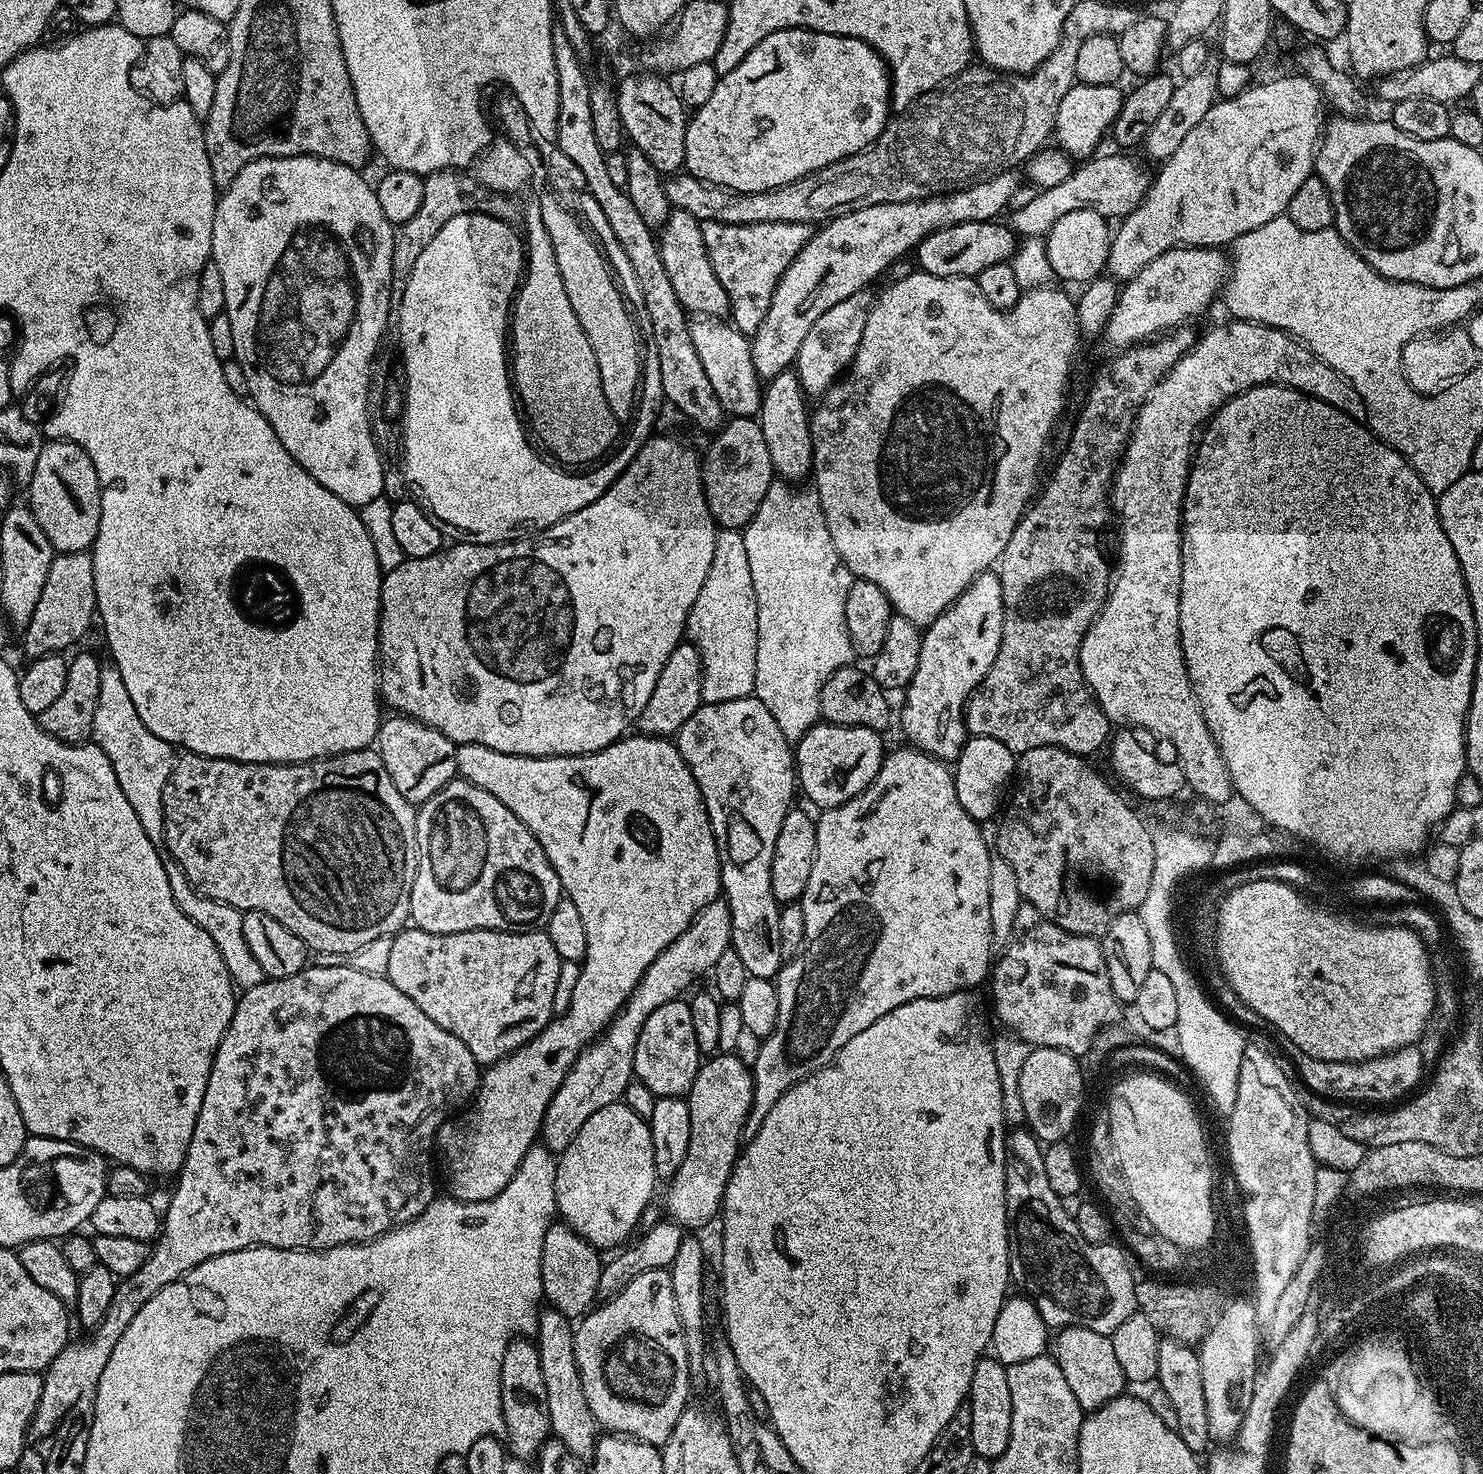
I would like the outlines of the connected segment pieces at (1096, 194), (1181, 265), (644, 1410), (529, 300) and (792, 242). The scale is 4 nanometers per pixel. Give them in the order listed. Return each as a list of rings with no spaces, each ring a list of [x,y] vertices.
[[[1131,155],[1100,156],[1089,159],[1073,171],[1071,178],[1062,182],[1062,186],[1054,186],[1039,193],[1039,199],[1030,208],[1033,216],[1017,215],[1014,228],[1017,233],[1025,232],[1025,237],[1043,237],[1058,218],[1071,212],[1078,212],[1083,208],[1102,214],[1106,218],[1123,218],[1134,211],[1144,198],[1146,180],[1140,177],[1140,168],[1131,160]]]
[[[1175,250],[1146,265],[1120,288],[1120,301],[1114,306],[1114,314],[1108,320],[1106,340],[1116,350],[1124,350],[1151,341],[1157,334],[1183,329],[1187,320],[1198,319],[1215,300],[1217,303],[1226,284],[1225,265],[1223,268],[1208,256],[1211,255],[1204,250]]]
[[[668,1269],[638,1274],[622,1294],[593,1307],[575,1325],[572,1341],[578,1374],[582,1374],[582,1390],[586,1390],[586,1402],[590,1402],[597,1425],[609,1433],[639,1440],[641,1444],[664,1445],[674,1430],[674,1422],[678,1422],[690,1404],[686,1338],[682,1322],[678,1322],[678,1306],[674,1306],[674,1286],[670,1286]]]
[[[532,206],[528,212],[528,221],[524,228],[528,231],[528,269],[524,272],[524,281],[520,284],[520,293],[516,296],[516,305],[512,308],[512,376],[516,379],[516,392],[520,395],[520,404],[536,431],[536,436],[564,464],[588,464],[596,460],[616,440],[618,421],[610,410],[610,402],[606,402],[606,394],[602,394],[602,374],[598,374],[598,358],[594,358],[594,346],[590,346],[590,338],[582,330],[582,322],[578,322],[578,314],[574,314],[574,306],[570,306],[570,298],[566,294],[566,286],[562,286],[562,274],[558,271],[558,261],[554,259],[554,242],[550,242],[550,234],[543,225],[539,207]]]
[[[712,220],[703,225],[702,238],[706,254],[710,256],[710,266],[714,268],[722,290],[726,290],[730,323],[743,336],[750,338],[756,333],[758,326],[762,326],[762,318],[766,318],[766,312],[770,310],[770,298],[778,282],[808,241],[809,235],[809,229],[801,224],[720,224]]]

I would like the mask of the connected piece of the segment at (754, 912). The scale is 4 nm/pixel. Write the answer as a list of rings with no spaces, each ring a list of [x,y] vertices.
[[[755,696],[740,698],[734,702],[718,704],[701,703],[674,737],[676,748],[682,754],[706,806],[710,818],[710,830],[716,839],[720,859],[720,886],[723,899],[728,901],[732,912],[731,947],[742,958],[742,966],[749,976],[772,980],[782,967],[785,959],[780,949],[778,914],[781,904],[774,898],[770,886],[770,870],[774,862],[774,842],[778,842],[778,830],[786,822],[786,814],[794,807],[792,795],[797,795],[796,757],[793,745],[778,730],[766,706]]]

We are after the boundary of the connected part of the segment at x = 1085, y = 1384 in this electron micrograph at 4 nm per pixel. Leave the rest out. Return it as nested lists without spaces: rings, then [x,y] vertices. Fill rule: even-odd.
[[[1069,1326],[1055,1333],[1054,1359],[1062,1370],[1066,1383],[1078,1398],[1078,1406],[1085,1413],[1091,1414],[1097,1409],[1106,1407],[1112,1400],[1125,1395],[1126,1381],[1122,1374],[1122,1366],[1118,1366],[1118,1357],[1114,1354],[1111,1336],[1103,1336],[1094,1330],[1086,1330]]]

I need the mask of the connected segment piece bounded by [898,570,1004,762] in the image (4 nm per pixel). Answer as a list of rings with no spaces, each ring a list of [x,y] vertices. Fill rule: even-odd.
[[[989,570],[976,576],[967,590],[933,624],[923,629],[918,670],[914,670],[914,678],[903,693],[904,709],[898,712],[911,747],[936,760],[958,760],[966,741],[964,710],[972,693],[994,666],[994,658],[998,658],[1003,625],[1002,582],[995,571]]]

